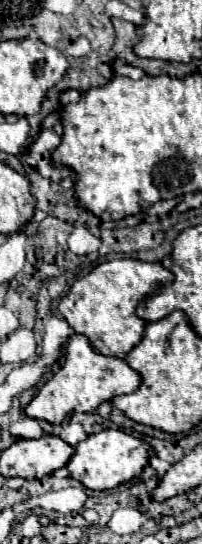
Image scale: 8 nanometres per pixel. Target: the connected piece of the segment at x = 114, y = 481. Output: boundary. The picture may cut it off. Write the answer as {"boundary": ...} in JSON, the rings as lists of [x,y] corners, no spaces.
{"boundary":[[[106,428],[98,434],[90,434],[76,446],[72,458],[66,464],[66,470],[70,472],[70,478],[82,482],[90,490],[108,490],[138,476],[140,470],[148,464],[150,454],[152,450],[142,440],[132,438],[122,430]]]}

